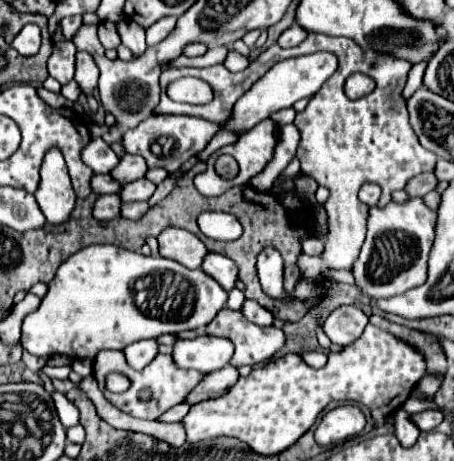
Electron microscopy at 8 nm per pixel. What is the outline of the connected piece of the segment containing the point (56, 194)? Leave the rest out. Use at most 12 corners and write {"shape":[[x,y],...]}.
{"shape":[[47,151],[35,201],[53,225],[69,219],[75,193],[63,155]]}

